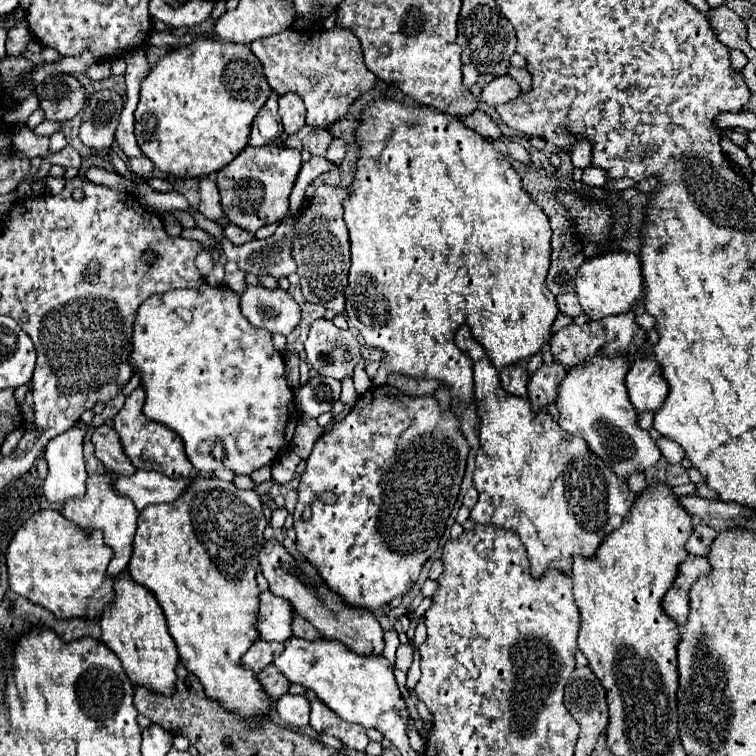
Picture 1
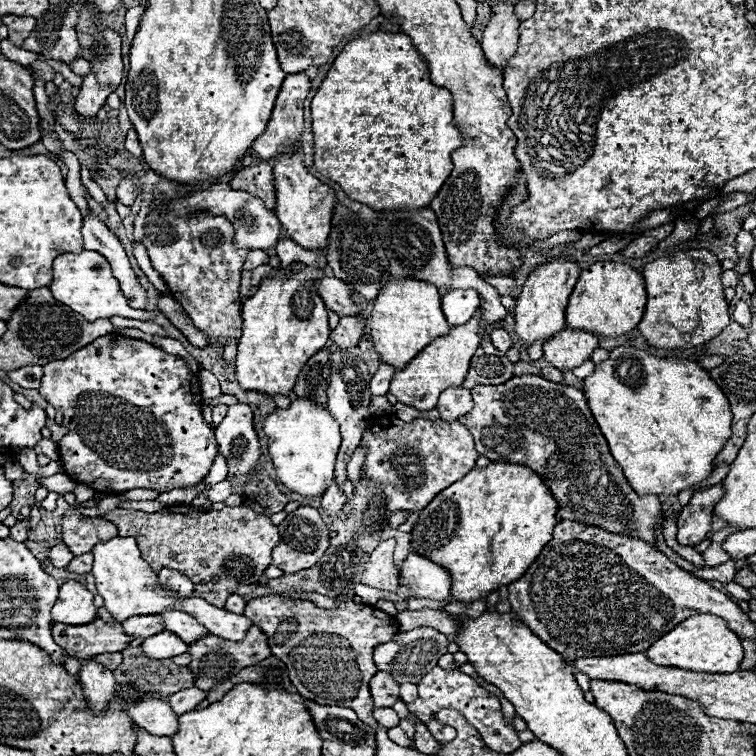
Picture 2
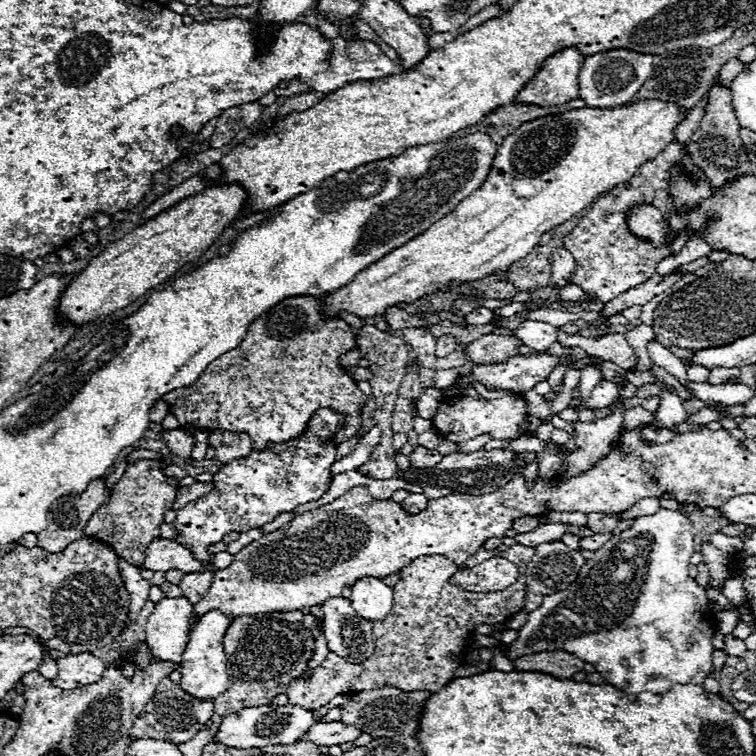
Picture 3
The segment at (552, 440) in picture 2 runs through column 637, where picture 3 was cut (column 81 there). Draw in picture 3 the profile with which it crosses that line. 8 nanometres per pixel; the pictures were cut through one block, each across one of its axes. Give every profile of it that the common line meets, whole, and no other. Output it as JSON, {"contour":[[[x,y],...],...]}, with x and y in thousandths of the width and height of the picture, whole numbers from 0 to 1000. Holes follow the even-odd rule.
{"contour":[[[130,632],[130,635],[122,635],[106,656],[85,656],[85,659],[71,661],[71,667],[66,669],[66,677],[63,677],[63,698],[48,706],[50,722],[74,733],[74,730],[82,730],[98,714],[111,712],[111,698],[114,698],[119,683],[135,667],[140,667],[143,659],[146,659],[146,646],[140,646],[140,632]]]}

